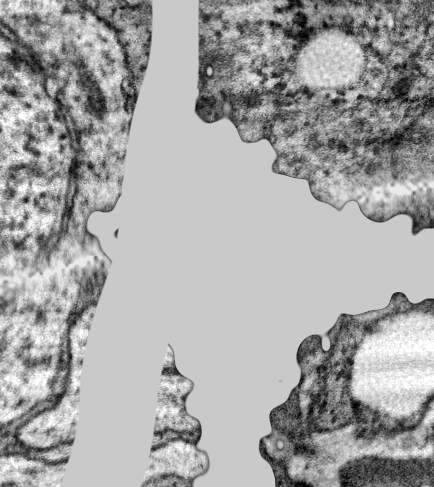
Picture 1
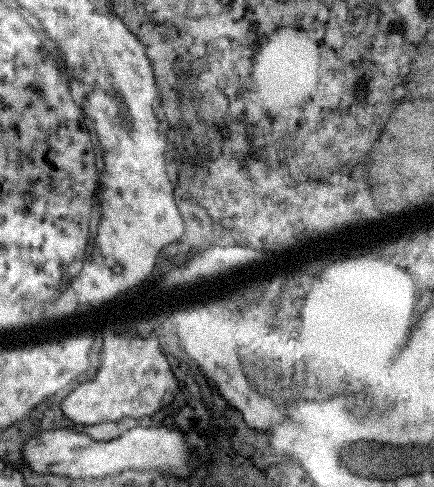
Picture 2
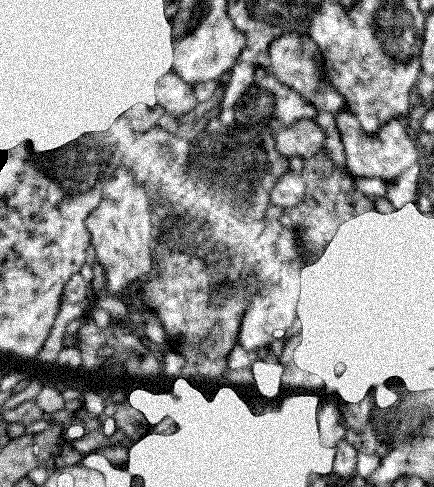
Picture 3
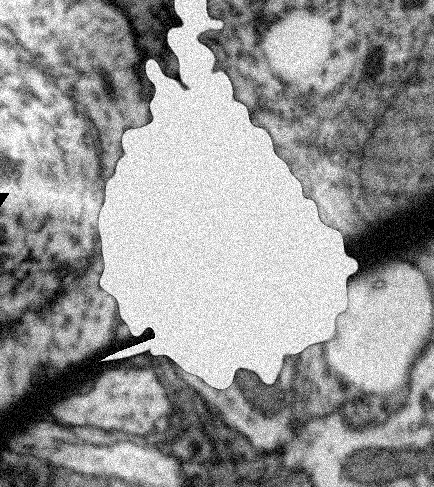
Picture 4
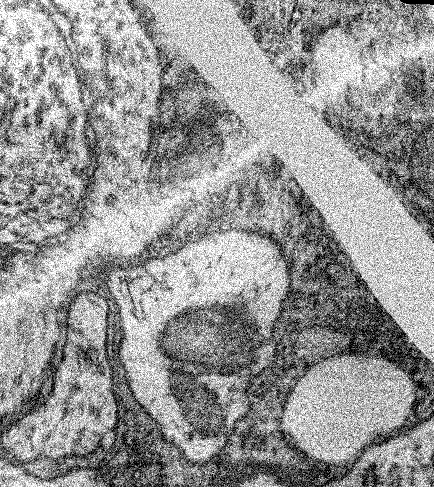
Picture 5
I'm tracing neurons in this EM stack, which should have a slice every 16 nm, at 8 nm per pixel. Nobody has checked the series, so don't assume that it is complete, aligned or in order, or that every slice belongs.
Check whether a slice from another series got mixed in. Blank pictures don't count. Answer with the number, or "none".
3

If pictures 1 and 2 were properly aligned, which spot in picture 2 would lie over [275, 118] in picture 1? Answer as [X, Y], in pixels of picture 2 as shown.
[249, 156]

